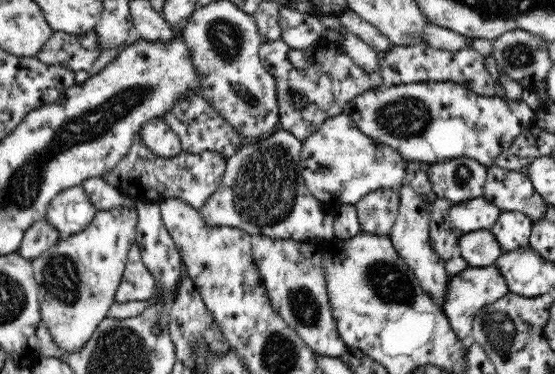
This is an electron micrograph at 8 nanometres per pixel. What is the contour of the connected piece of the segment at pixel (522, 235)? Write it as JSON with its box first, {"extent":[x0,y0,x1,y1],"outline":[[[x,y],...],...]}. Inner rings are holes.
{"extent":[489,212,533,254],"outline":[[[503,212],[489,231],[493,233],[503,254],[527,247],[533,221],[520,212]]]}

